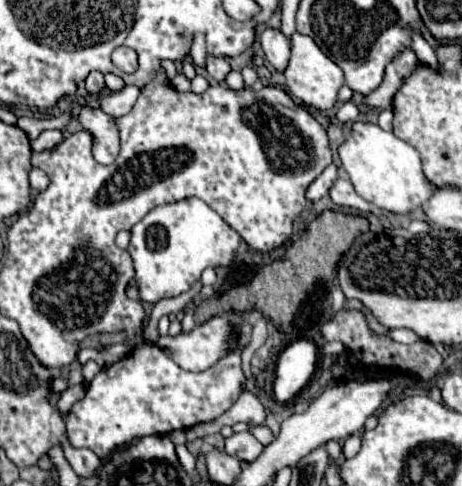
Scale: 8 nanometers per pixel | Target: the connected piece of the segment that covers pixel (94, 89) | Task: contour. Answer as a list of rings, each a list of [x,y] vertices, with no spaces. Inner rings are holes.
[[[92,71],[92,73],[88,75],[88,79],[84,81],[84,85],[86,85],[88,93],[100,93],[100,91],[106,87],[106,85],[104,85],[104,75],[98,73],[98,71]]]

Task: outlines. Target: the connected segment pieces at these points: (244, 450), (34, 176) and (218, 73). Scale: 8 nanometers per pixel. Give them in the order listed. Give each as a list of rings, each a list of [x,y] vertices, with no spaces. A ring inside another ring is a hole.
[[[244,431],[228,437],[224,451],[236,455],[240,461],[254,461],[264,451],[264,445],[250,431]]]
[[[34,169],[34,171],[30,173],[30,185],[32,185],[32,189],[36,189],[36,191],[44,191],[44,189],[50,185],[50,179],[48,179],[48,175],[46,175],[42,169]]]
[[[208,55],[206,71],[208,71],[208,75],[212,75],[216,81],[224,81],[226,75],[232,71],[232,67],[230,67],[230,63],[228,63],[224,57],[210,57],[210,55]]]

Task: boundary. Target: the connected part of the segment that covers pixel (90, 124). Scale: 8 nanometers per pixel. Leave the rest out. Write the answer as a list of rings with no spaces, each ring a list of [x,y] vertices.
[[[84,107],[76,119],[94,139],[94,145],[92,145],[94,159],[102,165],[114,163],[114,159],[118,157],[118,151],[120,151],[120,135],[118,135],[116,117],[104,113],[98,107],[94,107],[94,109]]]

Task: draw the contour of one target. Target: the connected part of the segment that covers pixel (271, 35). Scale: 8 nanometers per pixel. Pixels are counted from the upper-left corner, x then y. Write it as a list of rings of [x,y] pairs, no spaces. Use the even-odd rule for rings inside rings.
[[[266,29],[260,35],[260,43],[262,49],[266,53],[266,61],[280,73],[286,71],[286,63],[290,59],[290,45],[288,39],[282,35],[282,31],[274,31],[274,29]]]

